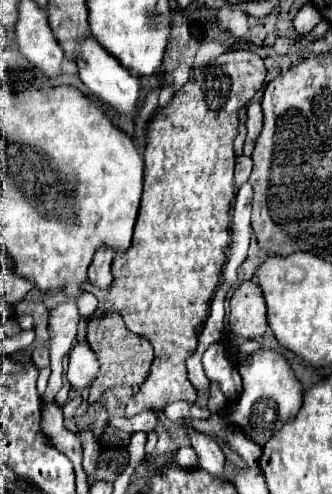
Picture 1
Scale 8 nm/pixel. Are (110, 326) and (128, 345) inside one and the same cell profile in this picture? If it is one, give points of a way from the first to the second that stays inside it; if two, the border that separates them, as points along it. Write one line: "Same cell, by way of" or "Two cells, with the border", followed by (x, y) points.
Same cell, by way of (114, 339)

